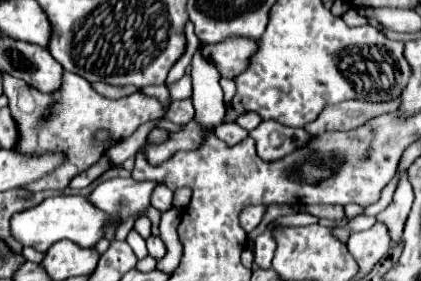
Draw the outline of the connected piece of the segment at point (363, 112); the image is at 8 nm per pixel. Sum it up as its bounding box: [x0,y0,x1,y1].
[307,97,401,135]

